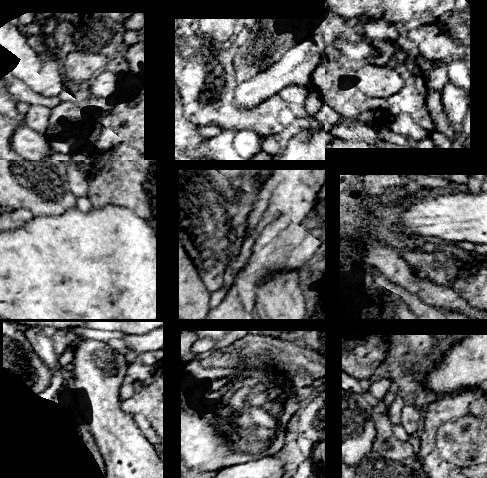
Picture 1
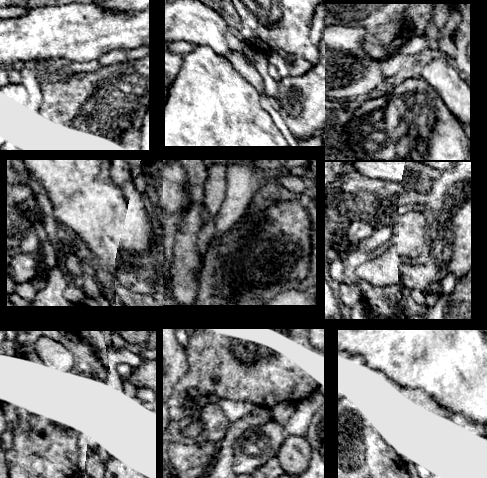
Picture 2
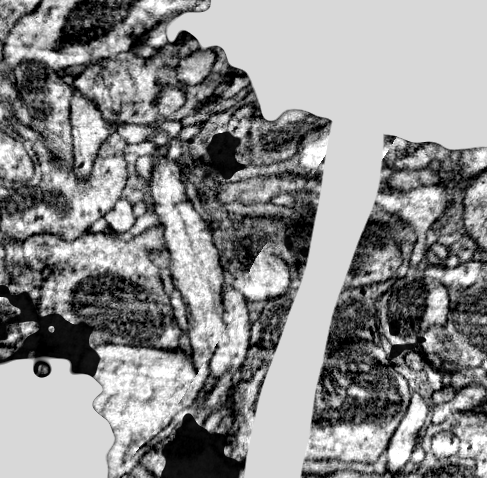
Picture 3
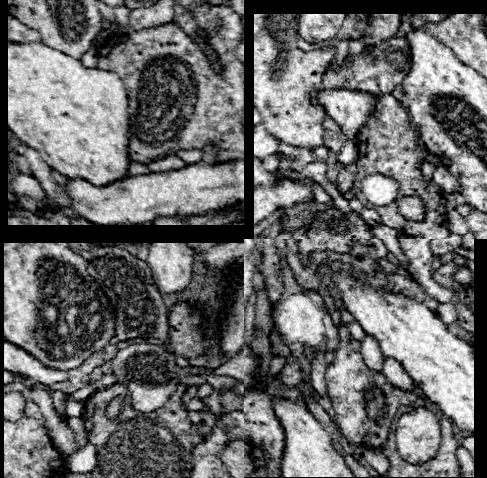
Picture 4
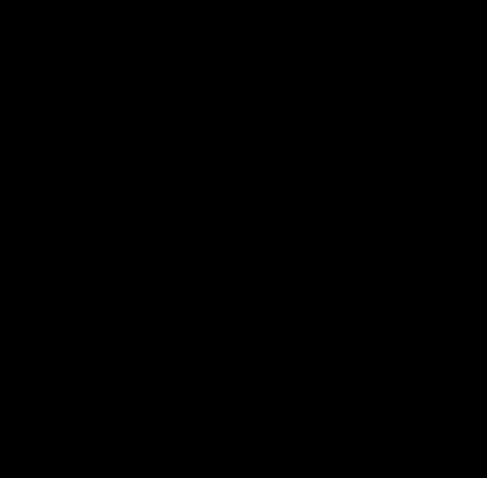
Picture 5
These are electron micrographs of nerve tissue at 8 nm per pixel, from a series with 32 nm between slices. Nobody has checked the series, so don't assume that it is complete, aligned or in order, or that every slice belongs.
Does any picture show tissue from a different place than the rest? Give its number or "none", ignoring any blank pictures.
none

